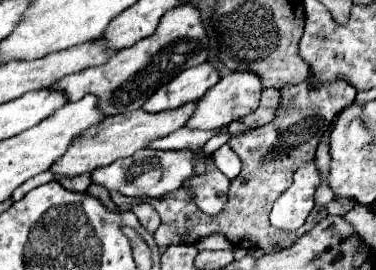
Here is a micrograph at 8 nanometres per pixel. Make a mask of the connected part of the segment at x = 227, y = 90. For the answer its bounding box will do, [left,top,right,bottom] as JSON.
[185,72,263,130]

